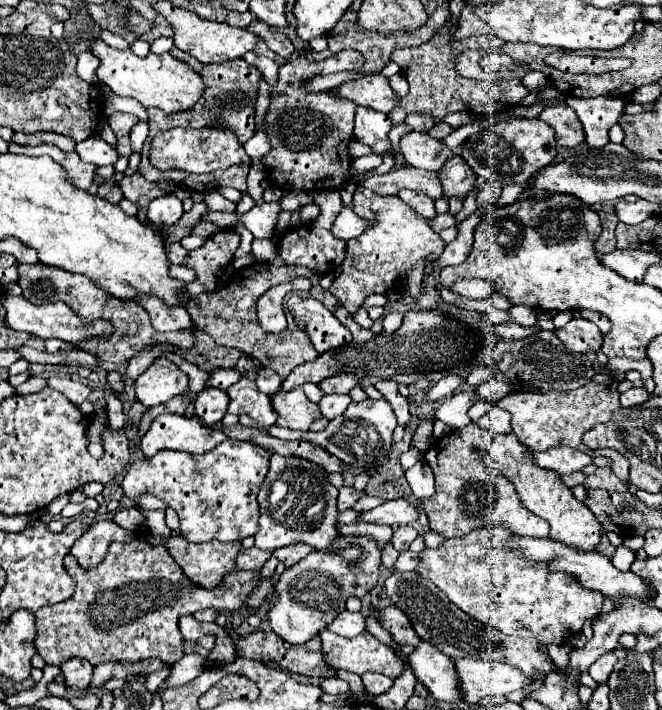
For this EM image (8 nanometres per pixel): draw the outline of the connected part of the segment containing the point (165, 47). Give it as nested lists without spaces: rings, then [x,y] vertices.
[[[158,38],[158,40],[154,40],[154,42],[150,44],[150,52],[152,52],[152,54],[164,54],[164,52],[168,52],[172,46],[174,46],[172,38]]]

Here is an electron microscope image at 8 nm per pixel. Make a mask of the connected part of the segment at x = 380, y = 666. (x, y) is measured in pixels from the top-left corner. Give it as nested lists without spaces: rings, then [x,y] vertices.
[[[322,630],[320,632],[320,638],[322,638],[322,652],[324,652],[324,658],[326,662],[336,668],[336,670],[348,670],[348,672],[354,672],[354,674],[366,674],[366,672],[378,672],[378,674],[384,674],[388,678],[396,678],[398,674],[404,672],[404,662],[402,658],[396,656],[396,652],[388,646],[384,646],[378,638],[374,638],[372,634],[364,632],[356,638],[344,638],[344,636],[338,636],[330,630]]]

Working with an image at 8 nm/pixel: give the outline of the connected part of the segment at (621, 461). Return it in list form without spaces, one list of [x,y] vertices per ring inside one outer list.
[[[589,449],[589,455],[592,458],[596,457],[607,457],[611,460],[611,470],[618,476],[618,478],[622,482],[626,482],[625,484],[628,486],[628,488],[631,487],[630,484],[628,484],[628,474],[629,474],[629,468],[626,467],[626,458],[622,456],[618,451],[613,449],[598,449],[598,450],[591,450]]]

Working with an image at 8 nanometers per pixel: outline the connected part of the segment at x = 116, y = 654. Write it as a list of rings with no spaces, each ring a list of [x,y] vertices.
[[[144,540],[114,542],[106,558],[90,570],[84,570],[72,554],[64,558],[68,572],[76,580],[72,598],[40,608],[36,618],[34,646],[46,664],[60,666],[70,658],[86,658],[90,664],[100,662],[140,662],[146,658],[160,658],[174,664],[184,656],[184,638],[178,630],[178,616],[194,614],[202,608],[240,610],[258,586],[256,572],[234,572],[226,576],[224,584],[214,590],[202,590],[186,576],[174,558],[162,546],[150,546]]]

